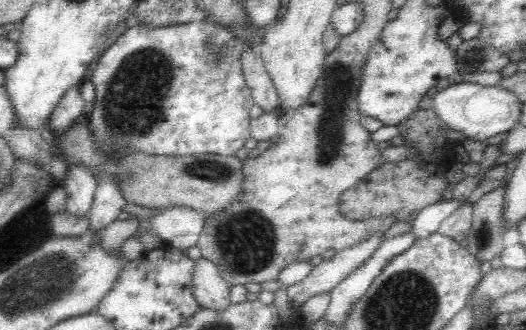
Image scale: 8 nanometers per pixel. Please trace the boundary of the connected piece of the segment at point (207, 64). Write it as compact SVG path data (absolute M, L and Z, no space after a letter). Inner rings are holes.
M207 19L190 21L174 25L164 25L164 27L153 27L150 23L138 23L131 25L96 59L95 68L92 71L90 81L92 81L96 95L93 103L88 107L89 127L91 128L92 140L97 145L97 151L101 157L107 161L116 161L120 157L130 157L130 153L142 153L149 157L184 157L184 155L222 155L236 156L236 153L247 146L251 141L251 121L250 111L254 104L252 90L246 84L246 78L240 61L240 56L244 53L244 37L237 37L229 30L229 27L219 25Z

